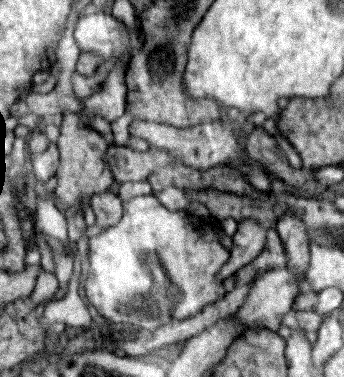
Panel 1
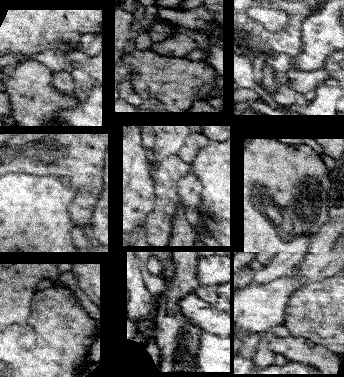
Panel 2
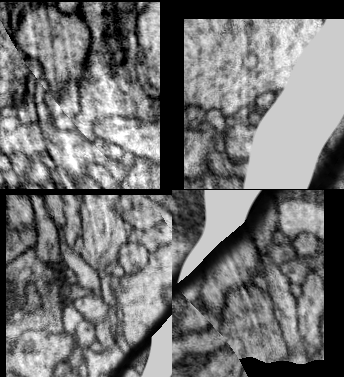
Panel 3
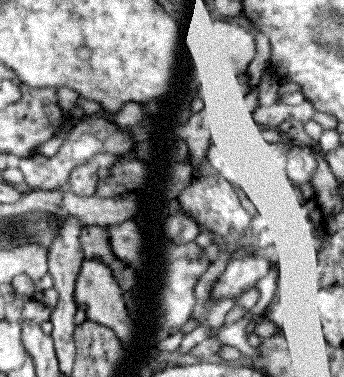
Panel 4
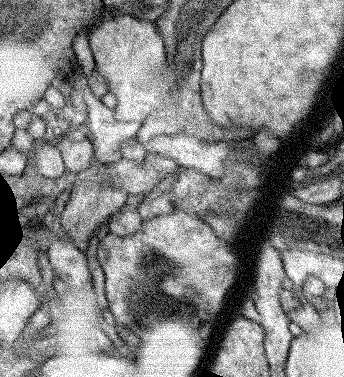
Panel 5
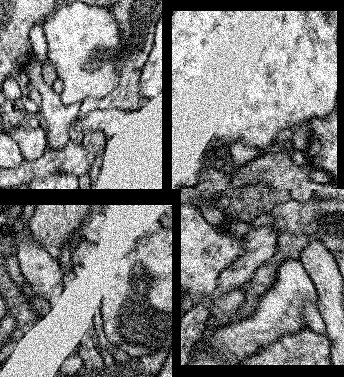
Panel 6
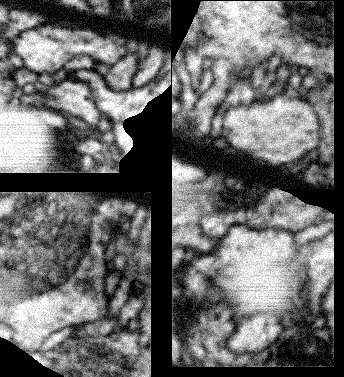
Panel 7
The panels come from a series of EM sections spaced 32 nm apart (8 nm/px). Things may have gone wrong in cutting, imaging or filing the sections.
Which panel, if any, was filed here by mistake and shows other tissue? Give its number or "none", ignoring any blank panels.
7

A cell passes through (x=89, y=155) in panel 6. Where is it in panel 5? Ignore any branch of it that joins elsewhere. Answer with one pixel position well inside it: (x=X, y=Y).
(x=165, y=167)

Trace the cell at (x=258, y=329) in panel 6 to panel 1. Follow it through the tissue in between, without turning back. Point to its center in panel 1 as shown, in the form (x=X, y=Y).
(x=273, y=294)

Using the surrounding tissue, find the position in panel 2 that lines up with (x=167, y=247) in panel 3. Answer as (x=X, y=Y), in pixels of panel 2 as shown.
(x=203, y=156)

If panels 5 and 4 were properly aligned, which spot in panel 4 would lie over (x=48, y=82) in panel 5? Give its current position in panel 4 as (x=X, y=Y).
(x=300, y=85)

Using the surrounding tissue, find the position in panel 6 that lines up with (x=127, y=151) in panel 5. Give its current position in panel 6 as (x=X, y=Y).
(x=71, y=131)

